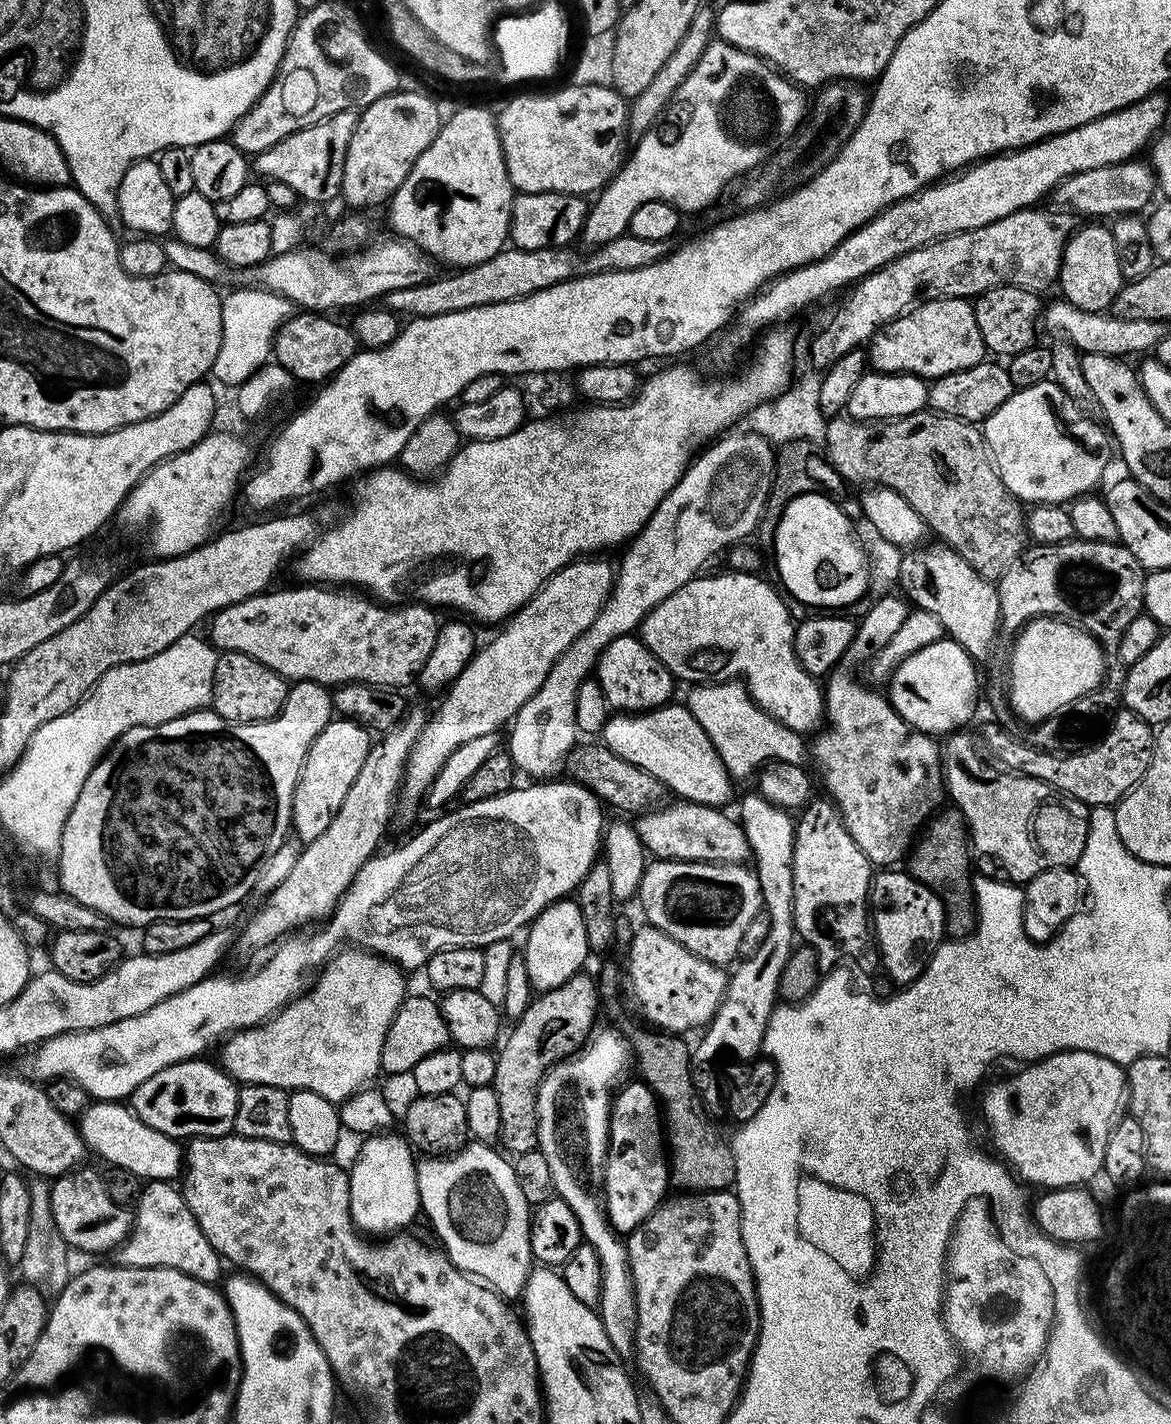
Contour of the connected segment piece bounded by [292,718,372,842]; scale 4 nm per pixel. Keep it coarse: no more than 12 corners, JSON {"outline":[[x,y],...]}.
{"outline":[[334,718],[311,744],[292,828],[318,838],[370,752],[369,729]]}

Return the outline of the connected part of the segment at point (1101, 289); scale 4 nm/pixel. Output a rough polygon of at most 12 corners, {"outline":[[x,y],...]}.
{"outline":[[1079,227],[1060,263],[1063,299],[1090,313],[1123,283],[1111,229]]}

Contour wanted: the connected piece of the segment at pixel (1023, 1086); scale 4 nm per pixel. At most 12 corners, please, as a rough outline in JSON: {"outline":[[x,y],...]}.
{"outline":[[1056,1052],[990,1085],[995,1151],[1041,1189],[1101,1175],[1125,1069]]}

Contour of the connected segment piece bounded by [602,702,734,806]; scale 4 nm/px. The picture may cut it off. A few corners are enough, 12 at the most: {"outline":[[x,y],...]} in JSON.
{"outline":[[669,702],[609,715],[602,743],[681,801],[724,806],[733,777]]}

